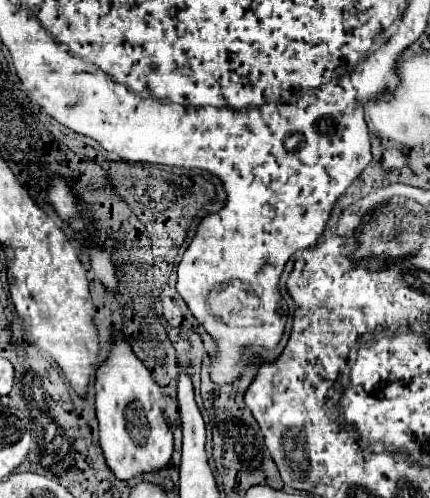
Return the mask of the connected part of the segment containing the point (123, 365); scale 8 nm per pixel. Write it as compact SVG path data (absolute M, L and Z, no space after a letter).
M114 331L112 351L96 375L96 415L100 423L100 447L106 465L120 481L168 467L174 441L164 417L164 395L144 363L132 353L130 343Z

